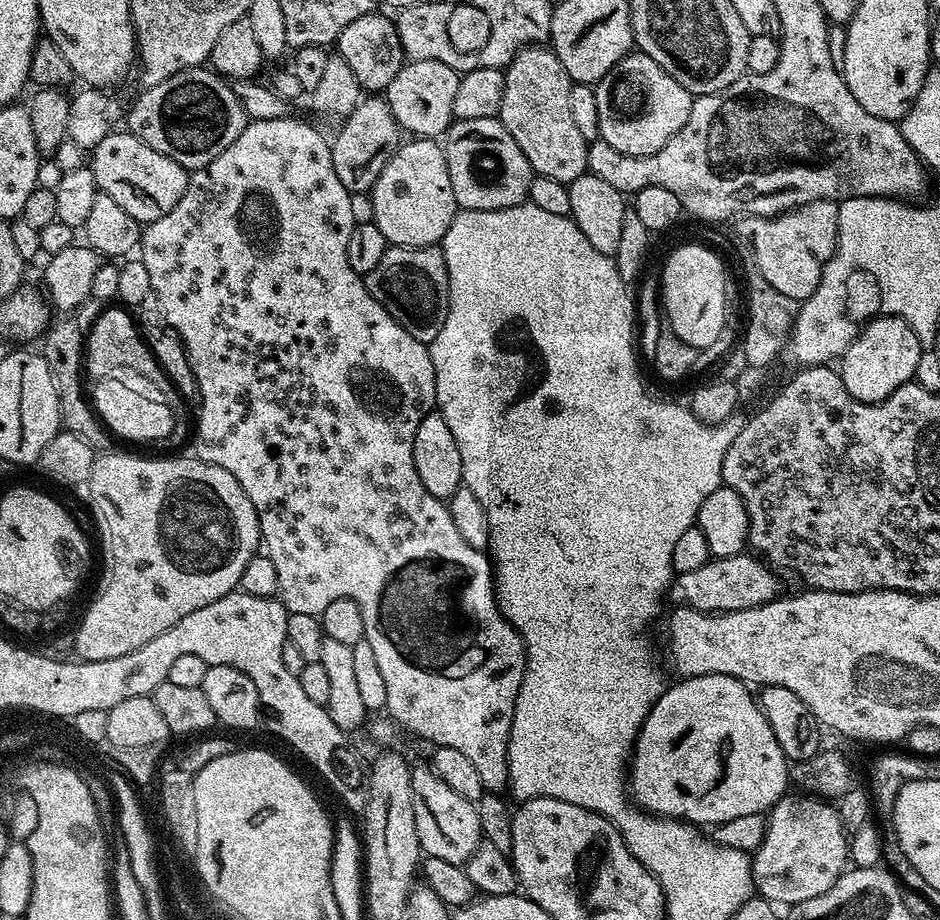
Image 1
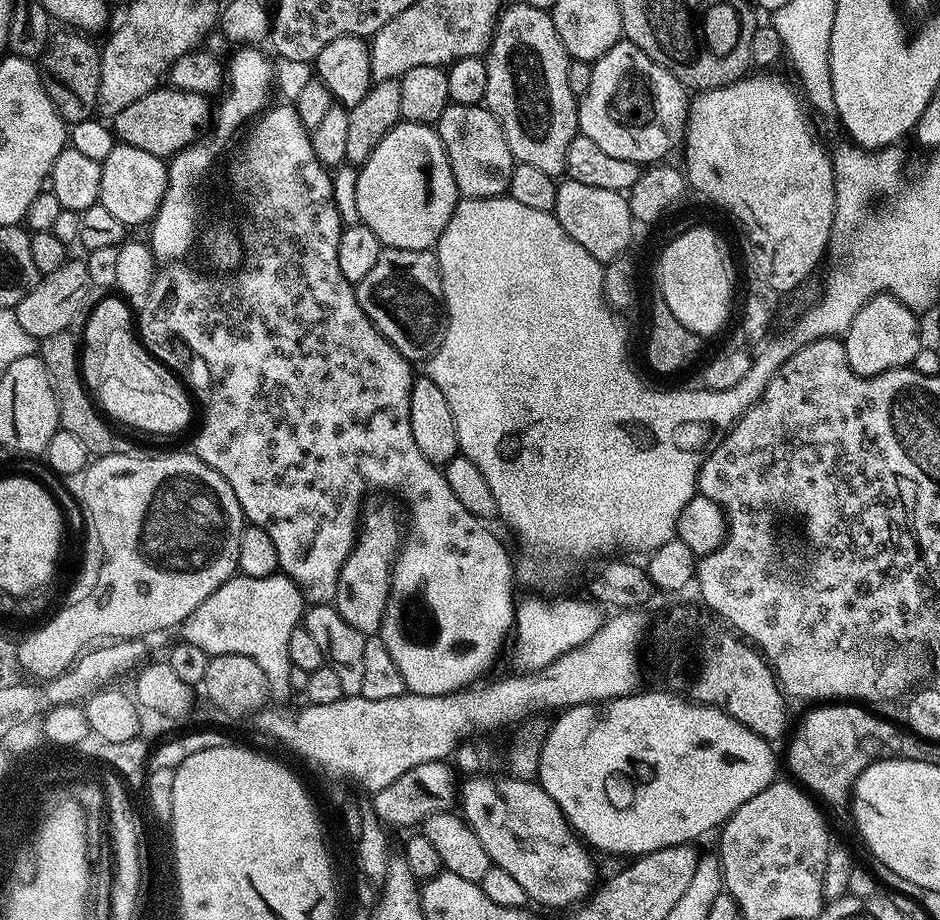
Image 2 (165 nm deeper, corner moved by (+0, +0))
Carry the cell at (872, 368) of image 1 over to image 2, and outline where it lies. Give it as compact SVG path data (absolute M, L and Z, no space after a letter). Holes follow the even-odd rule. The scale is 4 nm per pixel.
M887 294L870 298L858 314L854 314L854 322L850 322L848 331L842 337L846 362L850 362L852 371L860 376L873 376L891 368L909 367L914 354L918 354L922 346L916 320L917 313L911 312L898 298Z

